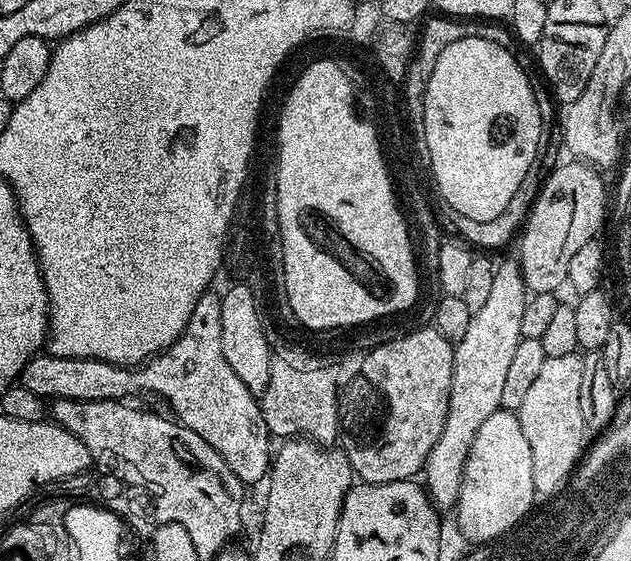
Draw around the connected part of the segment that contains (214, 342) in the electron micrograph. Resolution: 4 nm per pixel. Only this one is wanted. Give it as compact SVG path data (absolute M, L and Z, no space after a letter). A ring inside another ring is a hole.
M207 290L196 302L176 342L141 366L39 354L24 366L21 387L50 402L64 398L125 401L134 398L130 396L137 392L151 392L171 408L173 419L200 434L200 438L228 462L228 470L232 470L244 486L261 485L267 479L272 463L272 437L264 422L259 397L240 382L232 366L228 366L228 358L224 358L224 345L220 339L221 305L221 295Z

